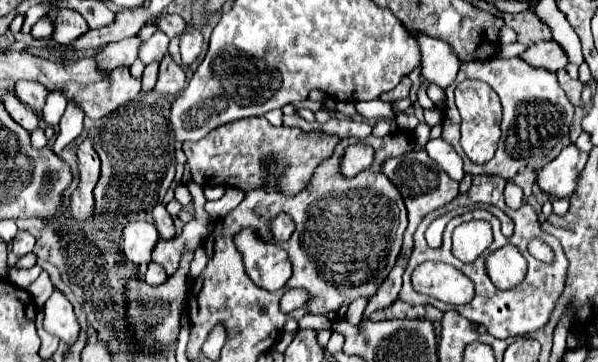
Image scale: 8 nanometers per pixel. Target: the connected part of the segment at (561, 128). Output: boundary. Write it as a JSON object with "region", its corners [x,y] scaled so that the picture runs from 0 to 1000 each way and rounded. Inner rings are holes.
{"region":[[[868,157],[838,166],[838,160],[818,160],[818,166],[798,166],[798,171],[778,171],[768,188],[768,204],[761,227],[744,249],[747,276],[744,276],[744,309],[741,309],[741,381],[761,409],[761,420],[774,436],[778,448],[778,475],[781,481],[828,481],[844,497],[855,497],[871,459],[885,459],[895,436],[901,436],[908,420],[921,414],[941,376],[948,376],[955,331],[958,331],[958,287],[948,276],[941,243],[931,227],[931,204],[905,188],[891,188],[878,171],[871,171]],[[778,215],[801,215],[814,227],[838,271],[841,287],[841,331],[838,331],[838,387],[831,425],[824,431],[821,448],[798,459],[778,436],[774,414],[768,409],[768,304],[758,282],[758,249],[768,227]]]}

